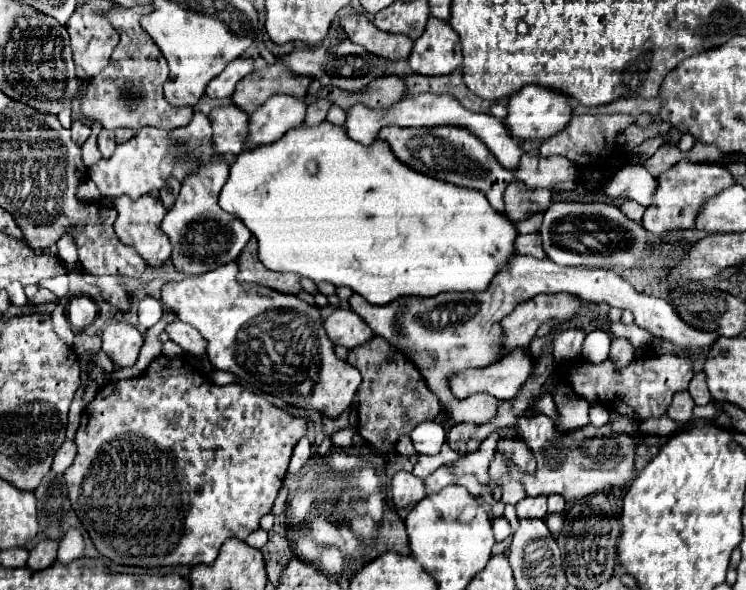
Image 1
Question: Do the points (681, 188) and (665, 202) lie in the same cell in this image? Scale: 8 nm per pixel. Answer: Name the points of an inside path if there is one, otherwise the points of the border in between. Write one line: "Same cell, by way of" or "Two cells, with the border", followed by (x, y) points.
Same cell, by way of (673, 195)

